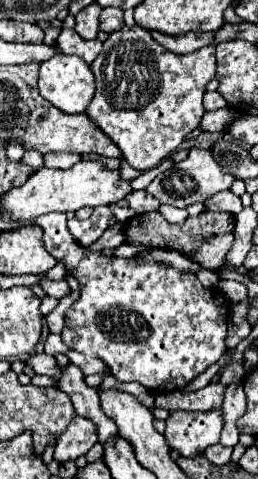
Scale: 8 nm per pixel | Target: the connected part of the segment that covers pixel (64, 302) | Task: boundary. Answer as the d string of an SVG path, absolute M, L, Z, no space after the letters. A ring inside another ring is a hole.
M79 286L77 290L72 292L71 296L67 296L67 298L61 298L59 300L59 306L49 314L49 316L45 316L45 320L47 320L47 326L49 326L49 330L53 332L53 334L61 334L61 330L63 330L63 318L65 318L65 310L67 310L67 306L69 304L73 304L81 293L82 286Z

